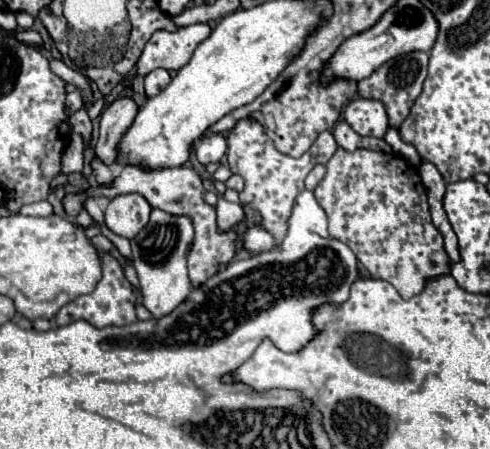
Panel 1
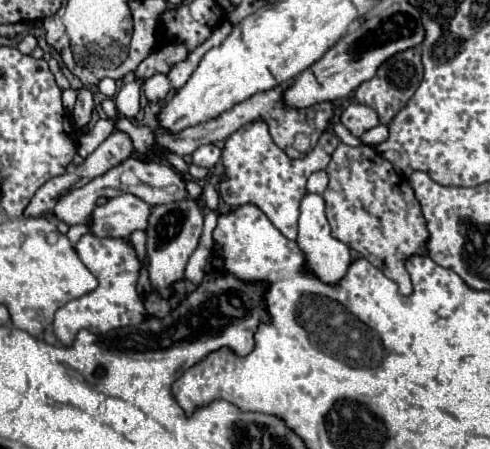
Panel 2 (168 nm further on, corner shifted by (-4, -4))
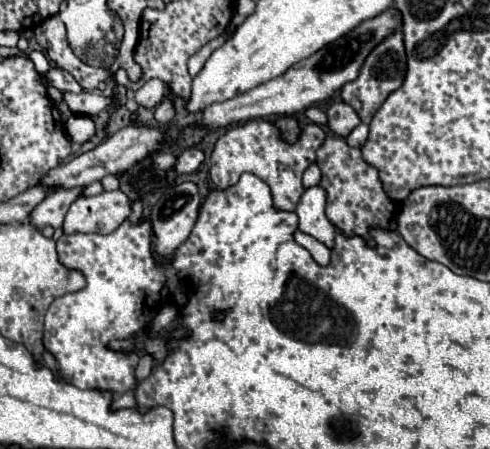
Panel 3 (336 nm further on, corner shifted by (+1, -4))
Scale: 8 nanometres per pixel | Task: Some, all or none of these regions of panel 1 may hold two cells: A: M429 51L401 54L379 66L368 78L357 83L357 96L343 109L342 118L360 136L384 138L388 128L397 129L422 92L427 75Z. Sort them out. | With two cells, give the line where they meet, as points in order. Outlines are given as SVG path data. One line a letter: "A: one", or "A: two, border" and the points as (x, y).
A: two, border (357, 96), (377, 99), (385, 107), (389, 126)

